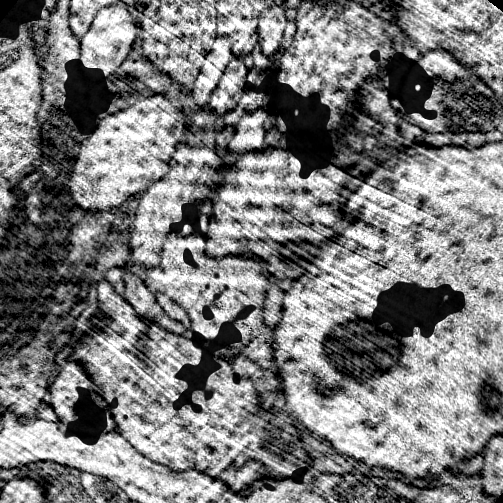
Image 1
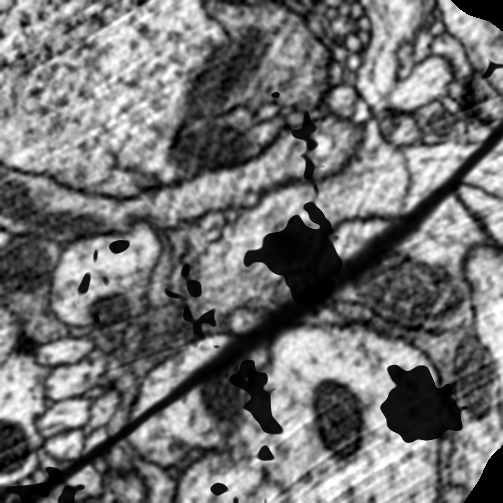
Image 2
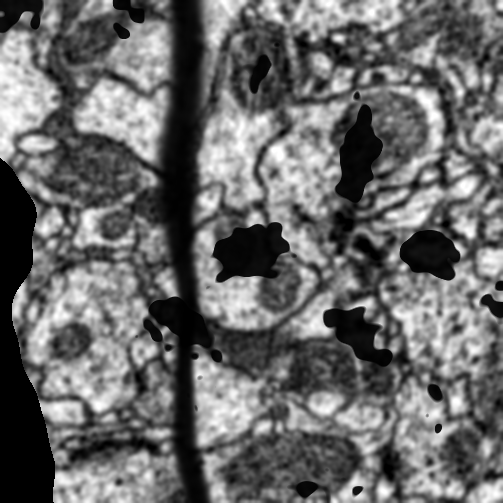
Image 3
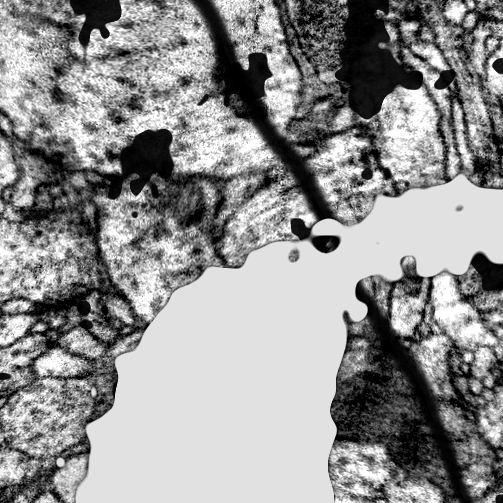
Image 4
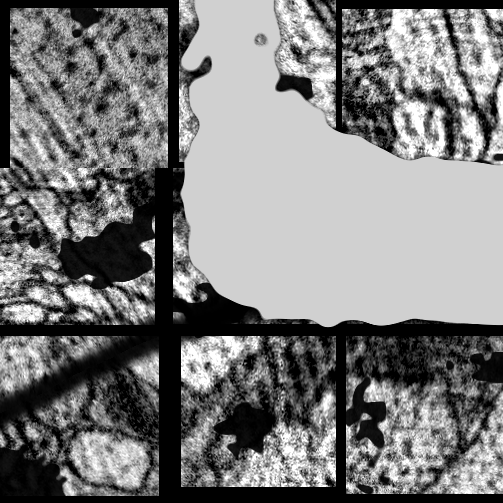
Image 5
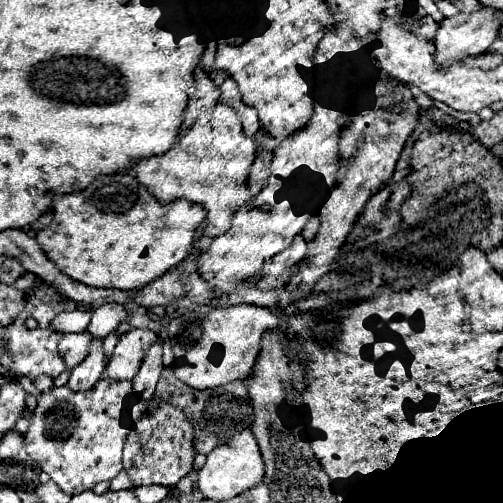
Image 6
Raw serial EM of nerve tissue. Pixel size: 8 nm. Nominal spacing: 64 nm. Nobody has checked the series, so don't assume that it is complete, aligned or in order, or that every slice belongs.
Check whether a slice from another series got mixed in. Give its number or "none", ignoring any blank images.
3

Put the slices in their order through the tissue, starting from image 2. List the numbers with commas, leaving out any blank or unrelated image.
2, 6, 5, 1, 4

